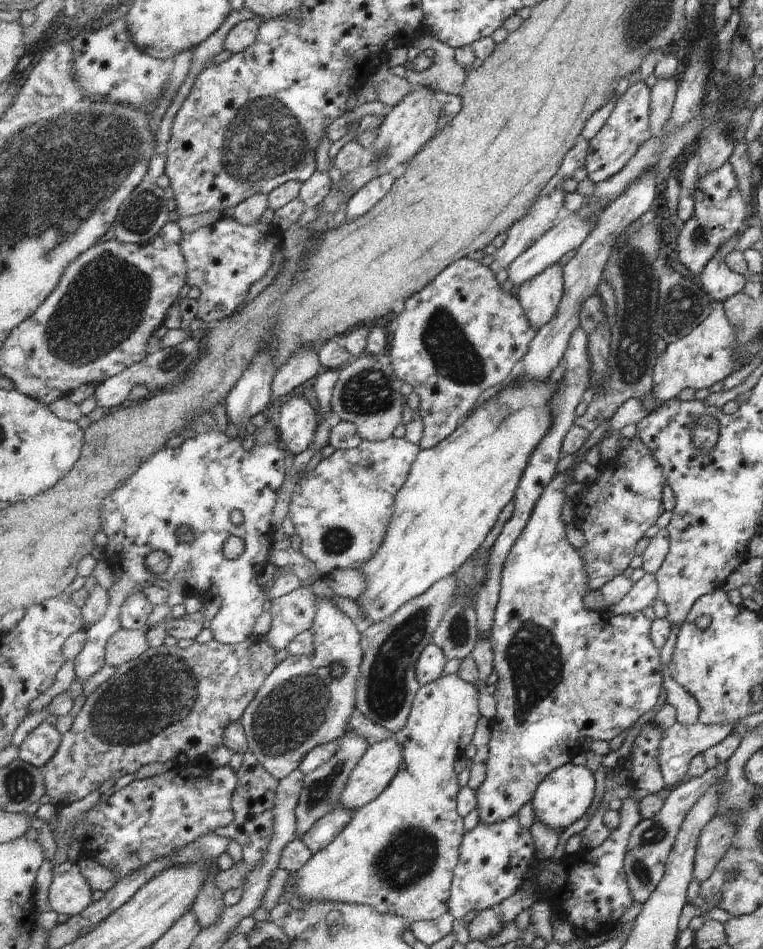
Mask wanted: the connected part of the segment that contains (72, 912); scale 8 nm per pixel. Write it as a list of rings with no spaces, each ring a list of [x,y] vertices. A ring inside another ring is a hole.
[[[75,861],[54,868],[50,889],[50,902],[54,912],[67,917],[79,916],[94,904],[93,892]]]

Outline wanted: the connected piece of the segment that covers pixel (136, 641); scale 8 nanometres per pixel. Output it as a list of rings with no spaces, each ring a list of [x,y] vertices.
[[[119,630],[106,647],[106,665],[119,667],[150,650],[145,631]]]

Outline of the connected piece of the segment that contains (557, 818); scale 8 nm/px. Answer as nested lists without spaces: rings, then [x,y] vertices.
[[[570,763],[562,768],[557,768],[540,783],[540,788],[533,798],[532,808],[535,818],[546,826],[564,830],[587,814],[595,798],[595,788],[597,788],[595,776],[586,766],[575,766]]]

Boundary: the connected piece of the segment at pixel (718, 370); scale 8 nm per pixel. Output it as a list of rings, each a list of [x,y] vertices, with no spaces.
[[[709,302],[709,314],[701,322],[701,326],[697,326],[688,336],[669,343],[657,356],[653,370],[655,386],[653,392],[659,408],[669,400],[678,399],[681,392],[687,389],[707,389],[733,373],[733,362],[735,362],[733,346],[735,346],[735,332],[723,314],[721,303]]]

